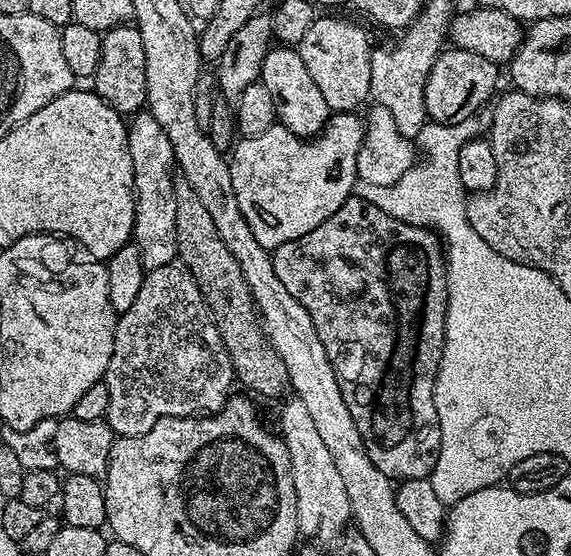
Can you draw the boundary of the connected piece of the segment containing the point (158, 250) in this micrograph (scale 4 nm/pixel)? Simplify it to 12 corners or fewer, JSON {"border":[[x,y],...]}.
{"border":[[162,125],[128,127],[145,272],[177,262],[176,154]]}

